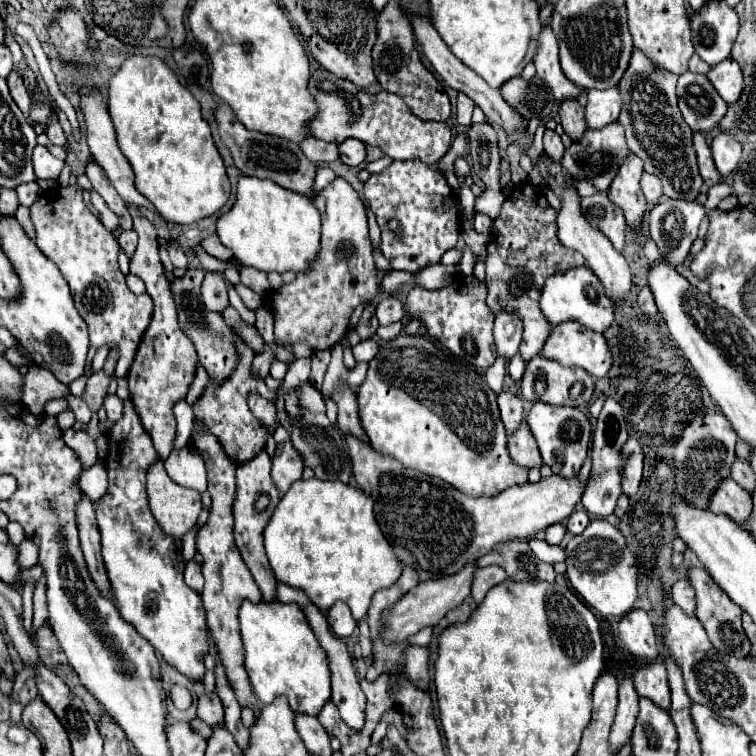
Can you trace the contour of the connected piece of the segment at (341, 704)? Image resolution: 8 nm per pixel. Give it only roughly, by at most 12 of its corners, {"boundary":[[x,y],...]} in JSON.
{"boundary":[[295,587],[277,601],[299,603],[333,673],[333,703],[353,731],[365,725],[365,693],[347,647],[325,615]]}

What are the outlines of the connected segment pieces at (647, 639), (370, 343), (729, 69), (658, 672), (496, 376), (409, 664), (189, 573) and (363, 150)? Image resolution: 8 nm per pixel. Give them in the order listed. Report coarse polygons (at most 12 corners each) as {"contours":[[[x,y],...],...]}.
{"contours":[[[643,609],[619,621],[619,635],[631,655],[657,659],[657,635]],[[375,339],[353,347],[355,361],[371,361],[379,347]],[[733,59],[711,67],[707,77],[729,105],[739,101],[743,71]],[[663,663],[641,667],[635,675],[639,697],[669,711],[669,683]],[[499,356],[485,372],[487,385],[499,394],[506,374],[506,360]],[[411,645],[405,655],[407,677],[427,689],[429,647]],[[195,559],[185,567],[185,583],[193,591],[203,589],[201,563]],[[359,139],[339,145],[341,161],[357,167],[367,159],[367,147]]]}

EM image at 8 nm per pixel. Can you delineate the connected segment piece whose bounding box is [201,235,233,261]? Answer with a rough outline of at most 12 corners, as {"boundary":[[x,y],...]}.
{"boundary":[[209,235],[201,241],[209,255],[233,259],[233,251],[223,247],[217,235]]}

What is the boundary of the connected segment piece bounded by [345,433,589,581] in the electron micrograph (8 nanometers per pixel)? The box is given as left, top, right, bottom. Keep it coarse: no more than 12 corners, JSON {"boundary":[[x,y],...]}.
{"boundary":[[349,433],[359,487],[421,581],[567,519],[589,479],[469,497]]}

